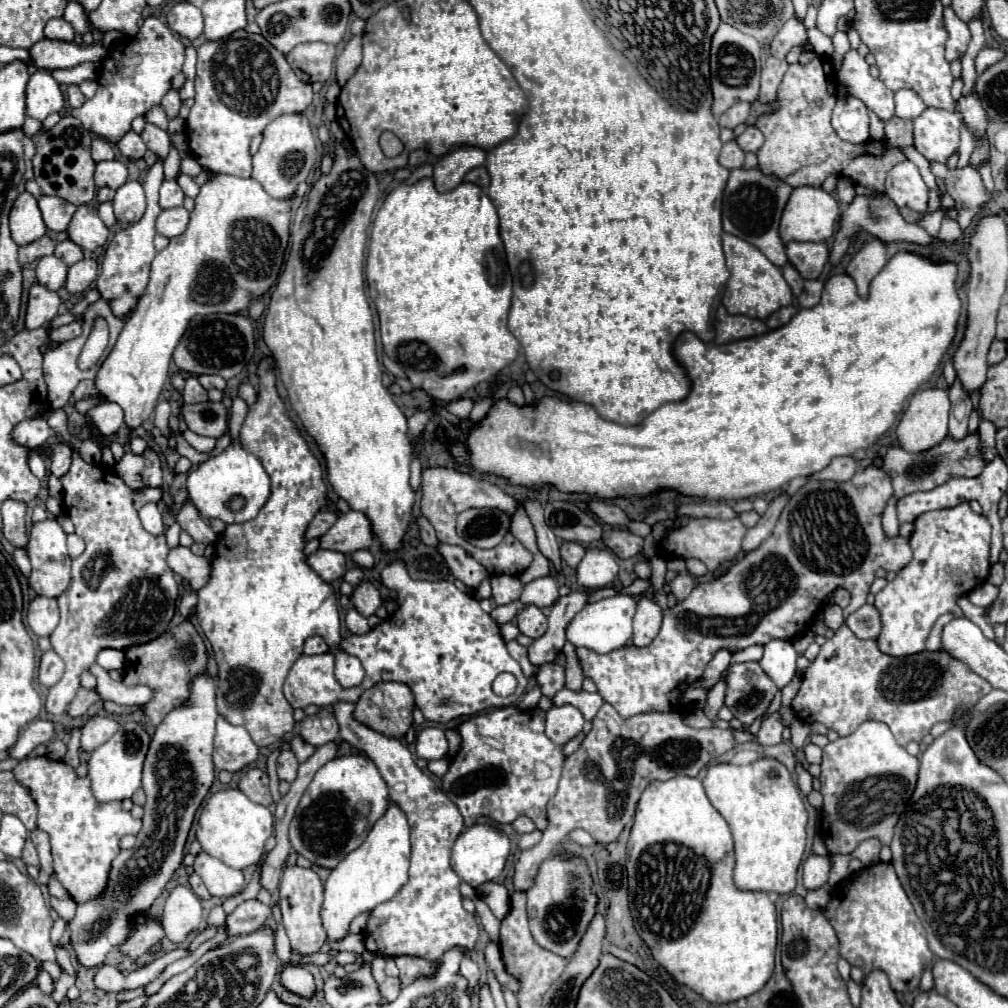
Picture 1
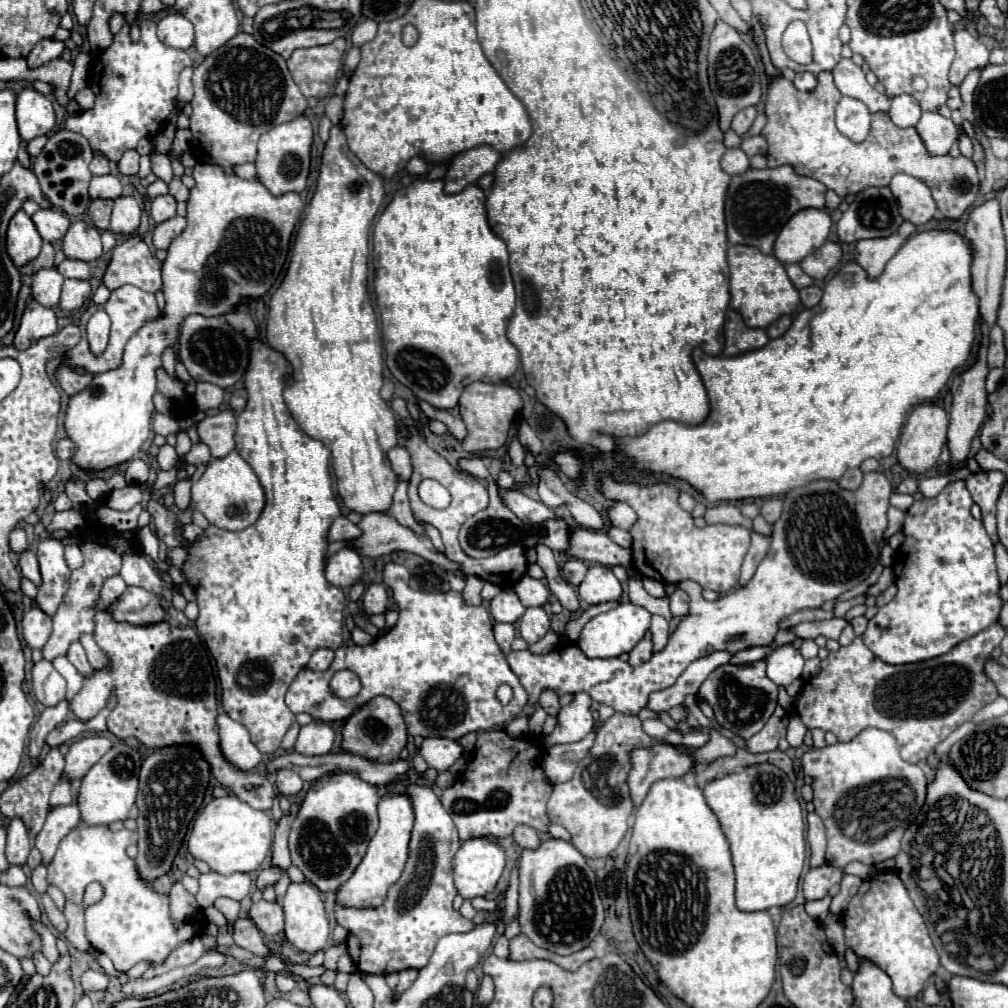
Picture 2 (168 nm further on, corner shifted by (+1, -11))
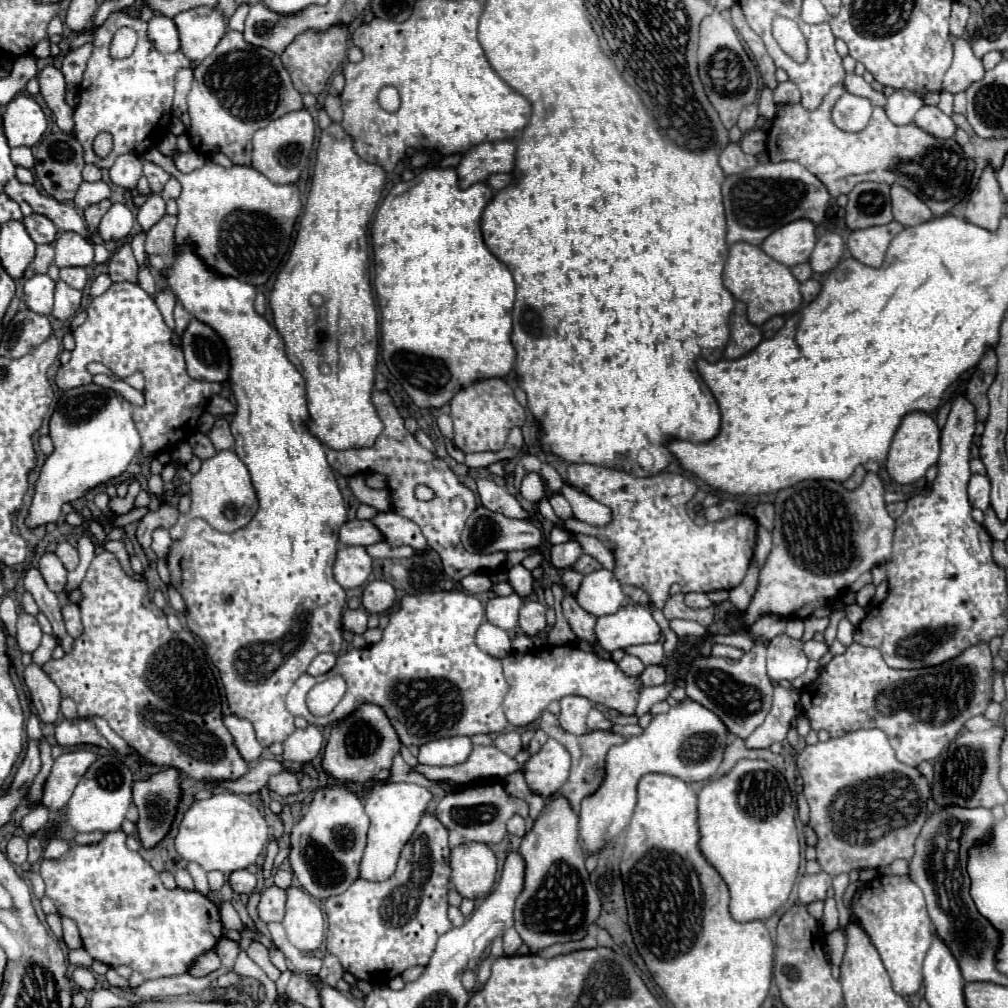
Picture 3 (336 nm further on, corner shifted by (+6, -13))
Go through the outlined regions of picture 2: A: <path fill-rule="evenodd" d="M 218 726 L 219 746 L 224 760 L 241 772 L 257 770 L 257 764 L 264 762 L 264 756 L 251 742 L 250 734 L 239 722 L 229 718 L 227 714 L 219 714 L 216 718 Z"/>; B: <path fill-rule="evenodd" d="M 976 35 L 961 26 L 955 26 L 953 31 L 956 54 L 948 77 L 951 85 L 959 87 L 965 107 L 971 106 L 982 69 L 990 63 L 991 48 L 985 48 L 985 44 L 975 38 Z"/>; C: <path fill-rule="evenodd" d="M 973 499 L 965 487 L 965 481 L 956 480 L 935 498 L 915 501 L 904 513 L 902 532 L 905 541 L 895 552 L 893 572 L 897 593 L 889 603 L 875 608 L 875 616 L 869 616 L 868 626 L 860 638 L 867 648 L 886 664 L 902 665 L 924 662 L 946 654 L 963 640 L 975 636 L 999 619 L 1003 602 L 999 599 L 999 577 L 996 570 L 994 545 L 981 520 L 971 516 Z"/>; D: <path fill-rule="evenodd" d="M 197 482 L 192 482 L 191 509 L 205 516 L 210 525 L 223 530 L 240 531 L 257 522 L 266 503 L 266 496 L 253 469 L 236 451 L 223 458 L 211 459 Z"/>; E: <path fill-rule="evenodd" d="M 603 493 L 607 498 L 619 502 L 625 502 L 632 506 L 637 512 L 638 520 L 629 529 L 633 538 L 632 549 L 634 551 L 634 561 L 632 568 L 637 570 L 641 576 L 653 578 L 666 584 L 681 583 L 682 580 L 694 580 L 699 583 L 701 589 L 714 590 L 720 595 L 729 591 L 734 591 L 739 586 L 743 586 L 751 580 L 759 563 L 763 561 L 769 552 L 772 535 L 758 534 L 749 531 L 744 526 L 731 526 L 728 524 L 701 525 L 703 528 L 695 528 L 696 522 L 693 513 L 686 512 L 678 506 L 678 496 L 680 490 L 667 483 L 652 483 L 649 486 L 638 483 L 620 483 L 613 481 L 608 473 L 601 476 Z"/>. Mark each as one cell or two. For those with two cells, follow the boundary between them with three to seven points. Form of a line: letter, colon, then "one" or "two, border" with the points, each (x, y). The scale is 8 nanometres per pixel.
A: one
B: two, border (981, 69), (971, 69), (959, 86)
C: one
D: one
E: two, border (750, 531), (749, 544), (744, 553), (739, 571), (737, 582), (739, 585)

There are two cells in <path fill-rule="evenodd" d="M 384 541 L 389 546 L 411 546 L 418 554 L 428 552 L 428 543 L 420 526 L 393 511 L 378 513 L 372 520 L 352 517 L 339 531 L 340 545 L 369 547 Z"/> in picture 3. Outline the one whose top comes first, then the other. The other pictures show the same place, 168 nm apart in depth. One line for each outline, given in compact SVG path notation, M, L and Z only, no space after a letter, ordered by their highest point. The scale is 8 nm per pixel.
M389 511L378 513L373 522L385 533L385 541L389 546L411 546L418 554L428 552L427 540L413 520Z
M352 517L339 531L340 545L369 547L384 541L385 533L374 525L373 519L359 520Z

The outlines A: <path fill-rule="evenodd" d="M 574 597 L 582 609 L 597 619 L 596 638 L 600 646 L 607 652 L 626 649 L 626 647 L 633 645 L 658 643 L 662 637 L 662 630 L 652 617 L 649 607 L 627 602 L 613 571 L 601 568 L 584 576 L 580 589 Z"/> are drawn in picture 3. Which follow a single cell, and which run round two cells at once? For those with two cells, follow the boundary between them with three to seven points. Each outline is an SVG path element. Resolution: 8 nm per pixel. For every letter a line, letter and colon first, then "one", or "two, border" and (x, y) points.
A: two, border (626, 601), (613, 613), (599, 615), (596, 618)

